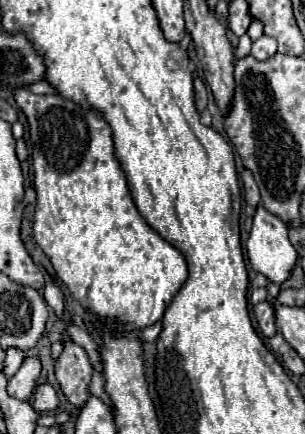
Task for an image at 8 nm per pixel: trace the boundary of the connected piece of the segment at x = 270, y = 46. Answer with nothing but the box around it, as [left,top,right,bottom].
[252,35,276,61]

